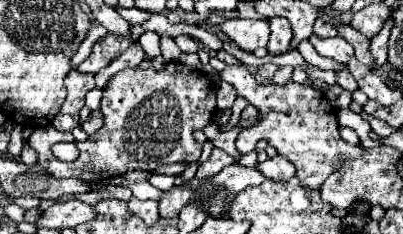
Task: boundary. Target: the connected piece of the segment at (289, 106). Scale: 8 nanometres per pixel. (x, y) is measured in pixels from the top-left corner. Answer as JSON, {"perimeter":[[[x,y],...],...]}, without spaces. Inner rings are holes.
{"perimeter":[[[244,65],[227,66],[224,71],[220,71],[220,79],[233,85],[237,93],[256,105],[262,115],[262,119],[254,127],[240,131],[236,139],[236,151],[240,155],[254,151],[256,143],[260,139],[266,139],[282,157],[290,159],[296,165],[296,177],[300,179],[300,185],[306,185],[310,189],[320,189],[326,177],[334,173],[344,159],[362,155],[362,149],[358,145],[348,145],[340,139],[334,109],[330,107],[326,97],[322,101],[322,91],[314,89],[312,85],[255,83],[254,76]]]}

